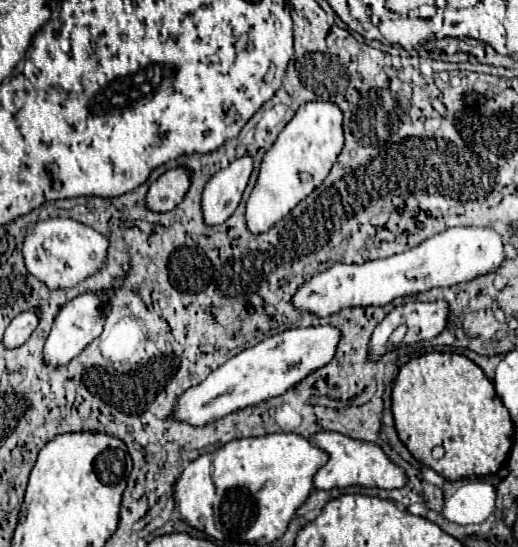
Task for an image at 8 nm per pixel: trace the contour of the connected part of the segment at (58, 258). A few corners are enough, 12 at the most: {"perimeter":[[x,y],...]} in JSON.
{"perimeter":[[72,218],[36,222],[22,246],[48,288],[104,264],[108,240]]}

